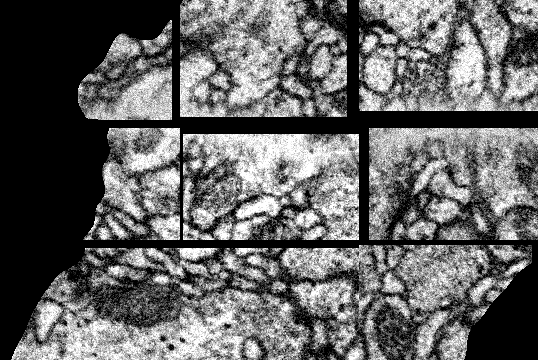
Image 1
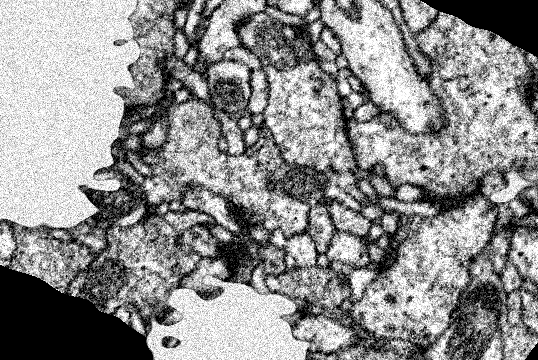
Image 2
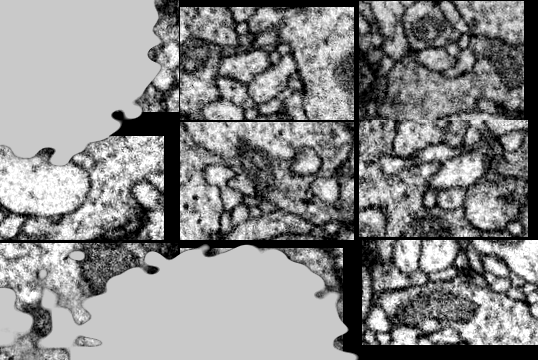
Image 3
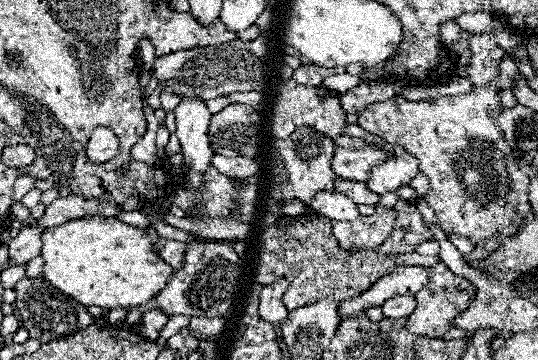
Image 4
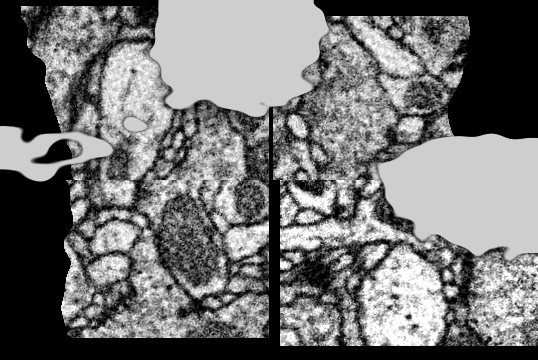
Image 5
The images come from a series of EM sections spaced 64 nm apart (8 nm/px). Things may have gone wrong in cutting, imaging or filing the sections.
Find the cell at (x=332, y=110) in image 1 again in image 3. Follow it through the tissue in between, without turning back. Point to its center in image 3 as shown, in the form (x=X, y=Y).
(x=230, y=90)

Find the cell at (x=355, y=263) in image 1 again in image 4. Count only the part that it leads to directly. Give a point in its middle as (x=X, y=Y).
(x=298, y=168)

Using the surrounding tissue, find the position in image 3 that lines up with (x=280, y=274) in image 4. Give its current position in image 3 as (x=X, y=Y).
(x=170, y=44)

